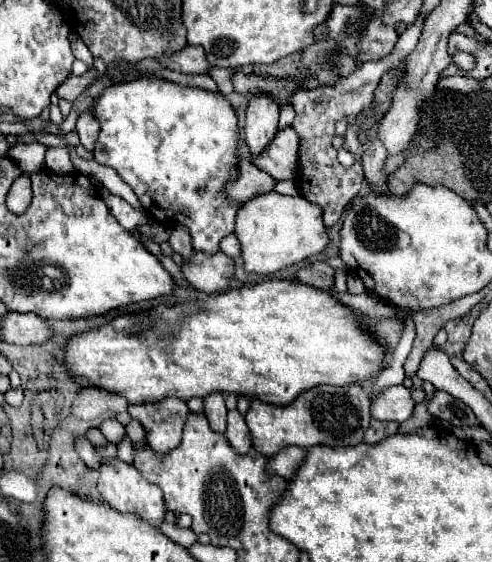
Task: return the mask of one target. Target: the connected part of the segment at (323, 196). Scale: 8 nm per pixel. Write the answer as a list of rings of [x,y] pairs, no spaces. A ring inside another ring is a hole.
[[[417,17],[417,23],[409,25],[399,35],[395,49],[385,59],[367,61],[355,73],[351,73],[351,77],[343,77],[343,81],[339,81],[339,85],[327,85],[327,87],[321,85],[321,87],[293,95],[293,107],[295,107],[295,113],[297,113],[295,121],[293,121],[293,129],[301,137],[297,185],[299,185],[305,199],[323,207],[323,221],[325,221],[327,227],[333,227],[341,219],[345,207],[355,199],[355,195],[359,193],[359,189],[365,181],[363,167],[361,167],[359,161],[355,161],[351,167],[343,167],[339,163],[337,151],[331,145],[331,141],[335,137],[335,123],[341,117],[359,115],[373,101],[373,93],[375,93],[375,87],[377,87],[381,75],[387,69],[399,67],[405,61],[405,57],[415,49],[419,35],[421,35],[421,29],[423,29],[423,23],[425,23],[425,17]]]

